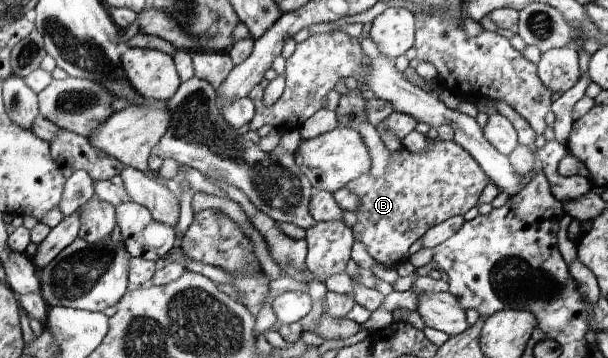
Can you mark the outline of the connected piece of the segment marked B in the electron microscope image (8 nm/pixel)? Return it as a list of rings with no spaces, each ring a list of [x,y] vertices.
[[[438,139],[430,141],[429,148],[422,153],[412,153],[404,148],[390,152],[388,167],[382,177],[373,177],[368,170],[368,173],[360,175],[358,179],[345,185],[346,189],[350,189],[360,197],[360,207],[355,212],[358,221],[353,227],[354,239],[360,241],[368,251],[368,255],[385,268],[398,268],[406,261],[404,255],[408,247],[416,239],[420,239],[424,231],[432,229],[448,217],[463,216],[470,211],[478,203],[478,197],[482,195],[486,185],[488,185],[488,177],[481,164],[454,139],[447,142]]]

